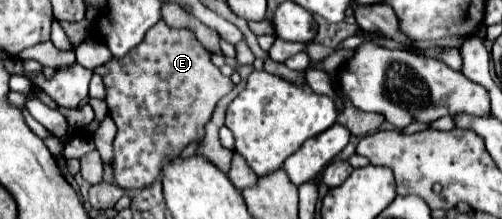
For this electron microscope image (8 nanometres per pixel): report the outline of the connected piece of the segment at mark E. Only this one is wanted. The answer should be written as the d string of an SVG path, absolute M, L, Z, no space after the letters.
M164 22L152 26L144 40L134 50L130 50L126 58L112 58L94 72L104 80L106 104L114 124L118 126L114 140L114 178L116 184L126 190L150 186L160 176L162 166L170 158L176 158L188 144L202 140L204 126L210 120L216 102L234 88L232 80L222 76L222 72L210 62L210 52L198 44L192 30L174 30Z

